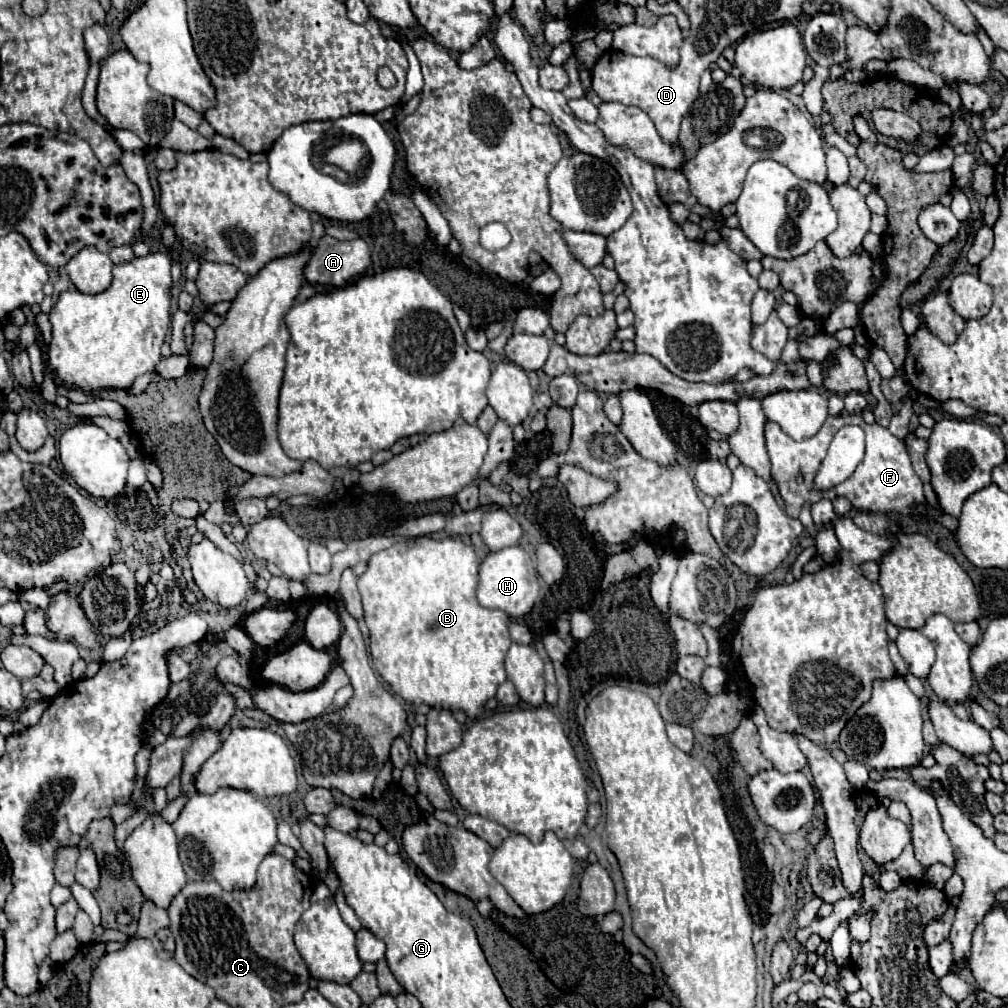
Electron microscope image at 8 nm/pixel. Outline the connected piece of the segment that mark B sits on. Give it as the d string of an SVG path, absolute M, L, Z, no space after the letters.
M417 538L413 542L397 542L387 550L381 550L377 554L371 556L369 560L369 568L363 576L359 576L359 592L363 598L363 612L365 612L365 624L369 628L369 650L373 656L373 664L375 670L383 676L383 680L391 686L391 690L401 696L405 702L409 704L427 704L431 708L437 710L447 710L447 712L455 712L455 710L463 710L467 714L467 718L475 720L479 716L483 716L485 712L485 704L489 698L495 696L499 684L503 684L507 680L505 676L505 668L503 668L503 660L505 654L511 646L511 638L509 638L509 616L501 610L489 610L483 608L477 598L475 598L475 590L477 590L477 574L479 574L479 560L477 554L473 550L473 546L465 544L459 538L445 538L445 540L431 540L431 538Z

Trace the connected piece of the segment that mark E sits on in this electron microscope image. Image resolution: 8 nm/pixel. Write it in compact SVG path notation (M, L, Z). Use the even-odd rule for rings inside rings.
M153 252L145 258L119 264L113 270L111 286L95 296L81 294L79 290L63 292L49 314L49 322L49 366L65 384L83 394L93 394L95 390L129 390L137 376L157 366L161 344L171 328L171 258L167 254Z

